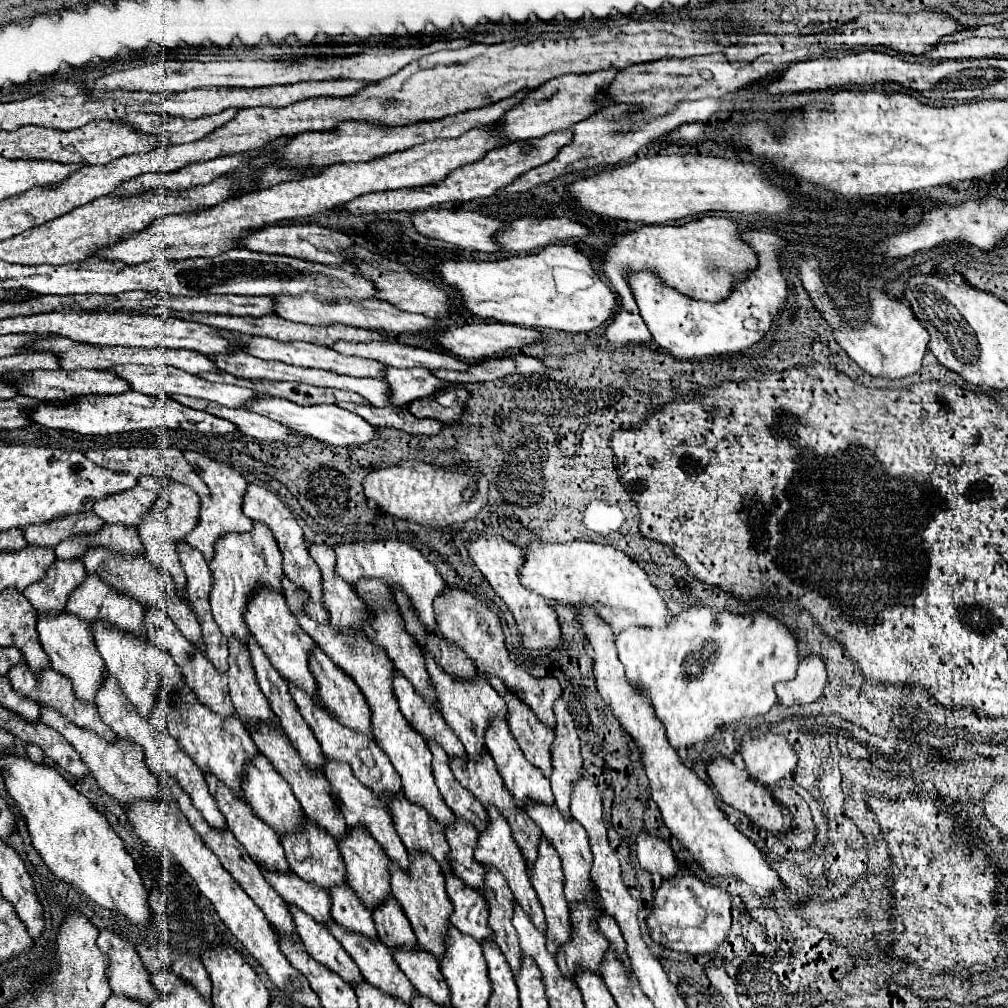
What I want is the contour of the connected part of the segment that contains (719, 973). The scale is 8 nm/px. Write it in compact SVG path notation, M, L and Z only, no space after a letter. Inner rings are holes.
M708 966L708 968L706 968L706 974L708 974L708 980L712 982L712 986L714 986L720 994L736 994L734 980L726 974L724 968Z

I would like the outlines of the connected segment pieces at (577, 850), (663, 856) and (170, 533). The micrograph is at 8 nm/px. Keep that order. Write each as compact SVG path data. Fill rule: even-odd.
M528 806L526 814L540 826L542 836L556 848L562 860L562 872L564 872L564 896L568 906L582 904L586 900L592 900L598 890L596 884L590 878L590 866L592 866L592 854L590 854L590 844L588 844L588 834L586 830L574 820L562 818L562 814L556 810L556 806Z
M642 832L636 840L636 852L638 852L638 862L644 870L652 874L660 874L662 878L672 878L678 872L678 864L674 858L674 852L668 842L662 838Z
M164 478L164 490L160 492L160 498L156 500L150 514L144 516L144 522L138 526L140 540L144 542L144 548L146 548L146 558L152 564L160 564L162 568L166 568L172 574L174 584L176 584L176 592L180 594L180 598L186 606L190 606L190 602L186 598L186 574L184 574L182 564L180 564L178 544L182 540L186 540L188 532L192 532L198 526L198 518L200 518L198 494L188 490L188 486L184 486L180 482L172 482L172 480Z

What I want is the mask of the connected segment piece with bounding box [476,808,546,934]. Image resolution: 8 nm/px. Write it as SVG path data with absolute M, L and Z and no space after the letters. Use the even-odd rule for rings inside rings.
M488 808L488 814L490 814L490 828L486 832L480 834L478 838L478 846L476 846L476 858L486 864L486 866L494 866L508 882L510 890L514 892L514 898L516 902L522 906L522 910L530 916L532 924L544 934L546 932L546 918L544 918L544 912L542 912L542 906L540 906L540 900L536 896L536 890L532 888L530 884L530 878L528 878L528 870L526 870L526 862L522 858L522 852L518 850L518 844L514 842L512 838L512 832L510 832L510 826L506 822L504 816L498 814L496 808Z

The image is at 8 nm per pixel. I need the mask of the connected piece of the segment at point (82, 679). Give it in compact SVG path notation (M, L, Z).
M60 614L56 618L40 618L38 616L38 634L40 634L40 644L44 652L50 656L50 666L60 672L62 676L70 678L74 684L74 694L80 702L94 704L96 702L96 692L104 684L104 660L100 658L96 644L94 644L94 634L72 614Z

